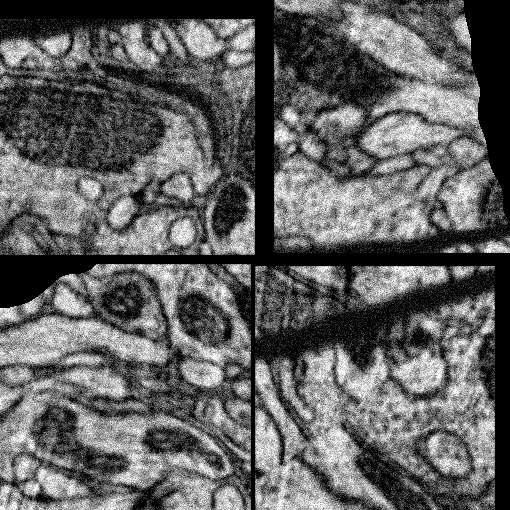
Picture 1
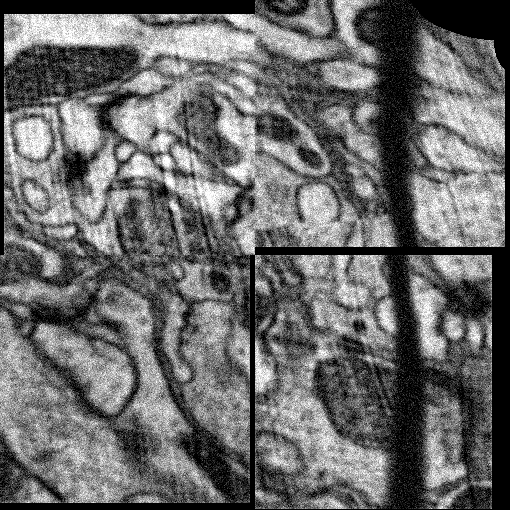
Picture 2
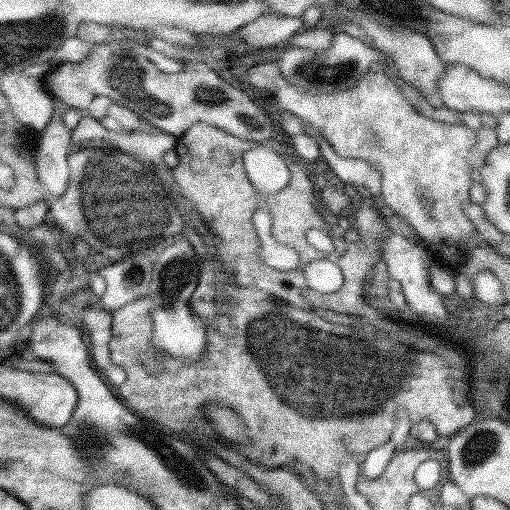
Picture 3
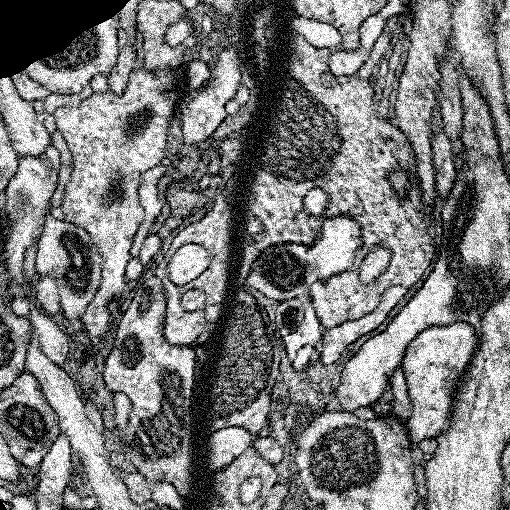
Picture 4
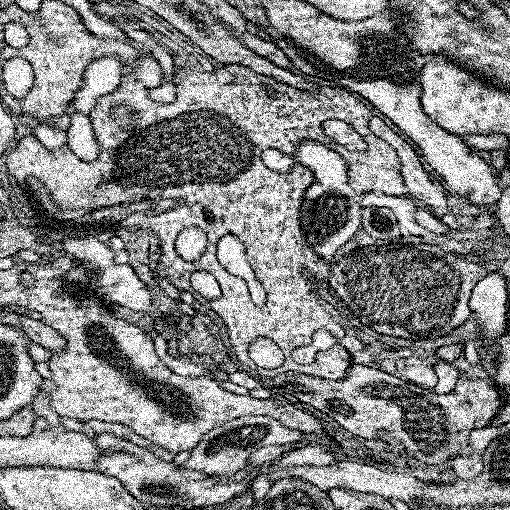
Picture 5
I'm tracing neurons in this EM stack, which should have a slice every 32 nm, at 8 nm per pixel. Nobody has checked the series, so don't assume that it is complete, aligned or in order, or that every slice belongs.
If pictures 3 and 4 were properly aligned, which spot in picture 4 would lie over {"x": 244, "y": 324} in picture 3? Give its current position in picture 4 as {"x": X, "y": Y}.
{"x": 301, "y": 185}

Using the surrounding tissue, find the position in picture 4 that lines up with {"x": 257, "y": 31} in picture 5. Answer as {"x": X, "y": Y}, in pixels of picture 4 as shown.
{"x": 457, "y": 155}

